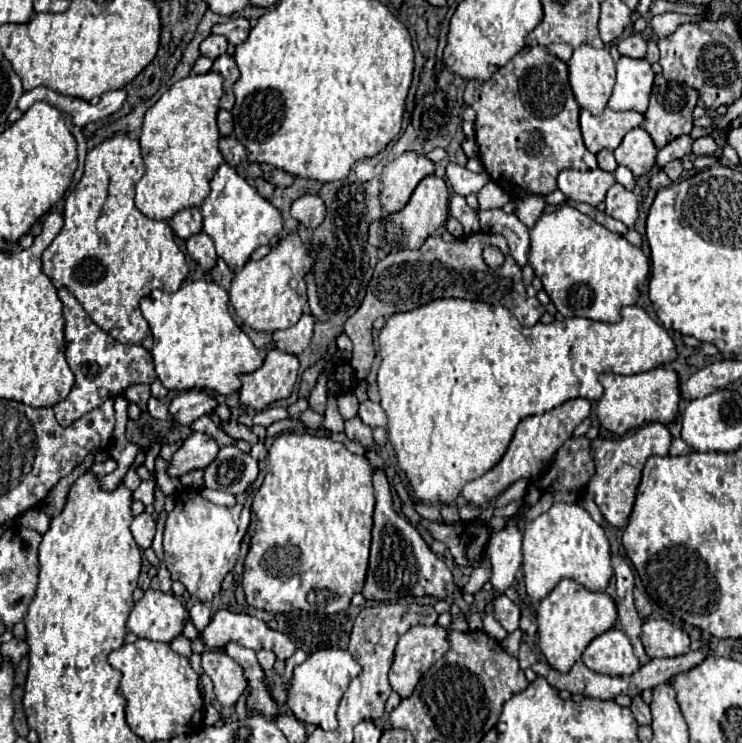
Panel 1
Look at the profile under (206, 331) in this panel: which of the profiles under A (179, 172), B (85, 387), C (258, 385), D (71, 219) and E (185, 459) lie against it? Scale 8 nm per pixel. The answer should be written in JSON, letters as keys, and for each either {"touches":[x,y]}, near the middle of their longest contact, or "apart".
{"A":"apart","B":{"touches":[153,365]},"C":{"touches":[249,372]},"D":{"touches":[148,293]},"E":"apart"}

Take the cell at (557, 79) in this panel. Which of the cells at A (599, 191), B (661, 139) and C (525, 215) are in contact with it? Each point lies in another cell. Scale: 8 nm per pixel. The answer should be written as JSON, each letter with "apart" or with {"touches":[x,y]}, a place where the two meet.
{"A":{"touches":[573,169]},"B":"apart","C":{"touches":[529,193]}}

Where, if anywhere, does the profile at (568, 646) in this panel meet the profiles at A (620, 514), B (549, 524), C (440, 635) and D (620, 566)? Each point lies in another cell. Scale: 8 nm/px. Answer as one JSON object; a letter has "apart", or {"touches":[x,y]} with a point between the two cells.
{"A":"apart","B":{"touches":[574,581]},"C":"apart","D":{"touches":[616,611]}}

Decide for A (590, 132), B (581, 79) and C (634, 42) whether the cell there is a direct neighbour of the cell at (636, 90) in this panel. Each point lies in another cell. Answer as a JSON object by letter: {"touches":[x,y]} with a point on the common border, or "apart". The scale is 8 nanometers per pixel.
{"A":{"touches":[625,110]},"B":{"touches":[613,85]},"C":{"touches":[632,57]}}

